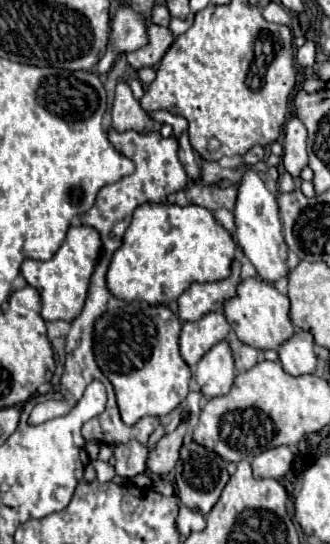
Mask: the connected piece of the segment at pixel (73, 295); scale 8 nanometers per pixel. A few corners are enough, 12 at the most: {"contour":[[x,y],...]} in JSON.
{"contour":[[71,226],[57,254],[21,272],[41,316],[71,322],[83,310],[101,236]]}

